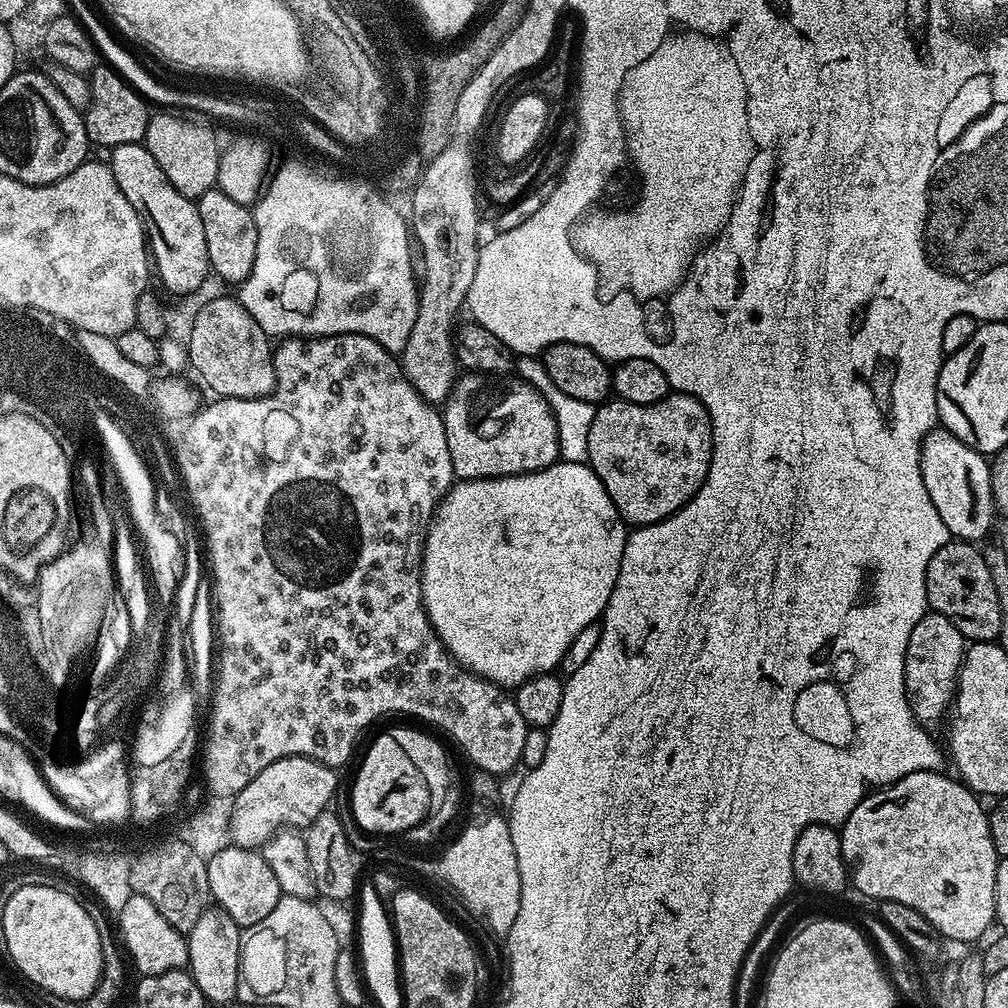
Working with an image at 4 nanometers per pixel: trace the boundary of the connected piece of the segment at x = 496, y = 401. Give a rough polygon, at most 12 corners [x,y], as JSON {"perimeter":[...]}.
{"perimeter":[[468,372],[442,408],[460,480],[561,459],[546,398]]}

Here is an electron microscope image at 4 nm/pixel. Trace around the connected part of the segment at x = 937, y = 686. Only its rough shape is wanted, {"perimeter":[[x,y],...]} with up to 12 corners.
{"perimeter":[[929,610],[910,634],[906,698],[919,723],[945,719],[966,641]]}

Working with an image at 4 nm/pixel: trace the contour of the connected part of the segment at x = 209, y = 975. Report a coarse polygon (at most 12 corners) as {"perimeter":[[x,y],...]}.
{"perimeter":[[205,908],[187,933],[188,963],[205,1001],[241,991],[240,925]]}

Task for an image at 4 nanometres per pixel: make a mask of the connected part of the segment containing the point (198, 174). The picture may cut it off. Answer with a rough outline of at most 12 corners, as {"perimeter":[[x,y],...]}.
{"perimeter":[[175,111],[149,115],[143,145],[178,194],[217,187],[222,144]]}

